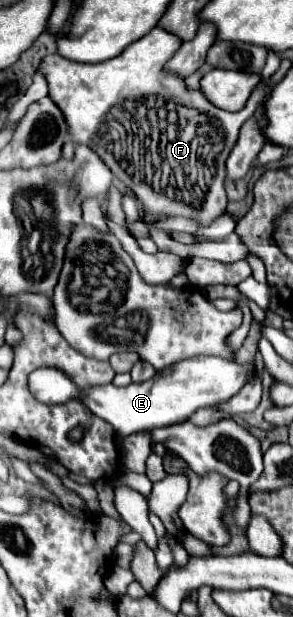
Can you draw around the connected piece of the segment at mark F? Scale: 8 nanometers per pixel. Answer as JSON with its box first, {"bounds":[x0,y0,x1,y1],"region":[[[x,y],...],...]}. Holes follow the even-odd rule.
{"bounds":[36,27,266,227],"region":[[[154,27],[144,39],[134,41],[132,45],[128,45],[128,49],[124,49],[124,53],[120,53],[120,57],[114,57],[110,61],[102,61],[94,65],[74,63],[54,53],[44,57],[44,61],[40,61],[36,71],[42,73],[44,79],[48,81],[50,97],[64,113],[72,141],[92,147],[100,155],[100,159],[106,161],[108,169],[112,169],[114,177],[136,193],[144,211],[148,211],[158,219],[164,219],[164,217],[174,217],[178,205],[178,211],[184,209],[186,217],[196,219],[200,227],[208,227],[218,215],[226,211],[224,163],[234,143],[238,141],[238,131],[242,123],[248,121],[264,101],[266,79],[260,79],[260,83],[252,91],[250,101],[242,111],[238,113],[222,111],[210,105],[208,99],[202,95],[202,91],[188,91],[180,77],[164,71],[164,63],[168,61],[168,57],[172,57],[178,51],[180,43],[182,41],[176,35],[166,33],[160,27]],[[172,197],[198,197],[200,201],[196,201],[198,205],[192,205],[192,201],[186,203]]]}

